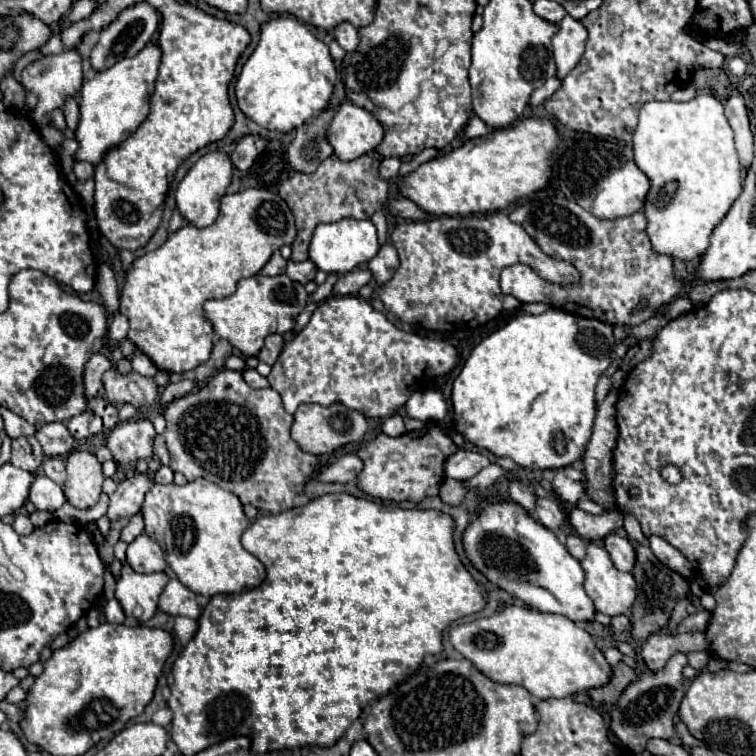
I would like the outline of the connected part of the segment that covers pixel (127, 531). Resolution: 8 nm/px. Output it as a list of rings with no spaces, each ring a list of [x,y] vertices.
[[[138,510],[138,512],[130,518],[128,526],[122,530],[122,536],[120,536],[120,538],[130,544],[136,536],[142,534],[142,530],[144,530],[144,516],[142,516],[142,510]]]

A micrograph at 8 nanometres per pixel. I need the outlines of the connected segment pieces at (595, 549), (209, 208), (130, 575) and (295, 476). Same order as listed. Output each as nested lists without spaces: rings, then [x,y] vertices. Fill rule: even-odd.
[[[590,542],[584,560],[580,562],[586,574],[584,588],[594,600],[598,612],[608,616],[630,614],[636,600],[636,582],[628,572],[620,572],[604,546]]]
[[[210,152],[210,154],[202,156],[190,168],[190,172],[182,178],[182,182],[176,188],[176,208],[188,224],[206,228],[218,218],[220,198],[224,196],[224,192],[232,180],[232,172],[234,172],[234,166],[232,166],[228,154],[222,154],[222,152]]]
[[[128,564],[122,568],[122,576],[116,586],[116,600],[124,608],[126,616],[135,617],[143,623],[158,610],[158,596],[162,594],[170,576],[166,572],[138,574]]]
[[[222,370],[222,372],[224,372],[224,374],[216,374],[216,376],[214,376],[206,386],[202,386],[198,392],[190,392],[190,394],[186,394],[184,398],[176,398],[174,402],[168,404],[168,408],[166,408],[166,412],[164,412],[164,418],[166,418],[164,438],[166,438],[166,446],[168,446],[168,450],[170,450],[170,468],[172,468],[174,472],[184,474],[190,482],[196,480],[196,478],[206,478],[206,480],[218,484],[220,488],[234,492],[234,494],[240,498],[242,504],[252,504],[252,506],[256,506],[258,510],[264,510],[264,512],[278,514],[278,512],[282,512],[282,510],[294,508],[296,498],[304,494],[304,488],[306,488],[308,480],[312,480],[312,476],[314,476],[314,472],[316,472],[316,462],[318,462],[318,466],[320,466],[320,460],[318,460],[314,454],[304,452],[304,450],[292,440],[290,428],[292,428],[292,424],[294,424],[294,416],[284,410],[282,400],[280,400],[280,394],[278,394],[276,390],[272,390],[272,388],[256,390],[256,388],[250,388],[250,386],[244,382],[244,378],[242,378],[240,372],[234,372],[234,370]]]

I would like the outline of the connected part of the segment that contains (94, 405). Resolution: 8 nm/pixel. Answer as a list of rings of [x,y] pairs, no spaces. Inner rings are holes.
[[[104,396],[88,400],[86,410],[80,416],[68,420],[68,430],[74,438],[88,438],[98,432],[110,432],[118,424],[118,410]]]

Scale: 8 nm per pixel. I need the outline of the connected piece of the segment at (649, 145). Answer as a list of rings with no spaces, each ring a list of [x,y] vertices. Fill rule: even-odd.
[[[698,94],[696,98],[688,100],[688,102],[674,102],[674,100],[668,100],[668,102],[646,102],[642,108],[640,108],[640,118],[638,118],[638,126],[636,126],[636,132],[634,132],[634,162],[636,166],[650,178],[652,182],[652,188],[648,192],[648,198],[646,198],[646,208],[644,208],[644,214],[648,218],[648,236],[650,236],[650,242],[652,242],[652,248],[658,252],[658,254],[668,254],[668,256],[676,256],[680,260],[694,260],[694,258],[700,258],[706,248],[708,248],[708,236],[712,234],[714,226],[718,226],[722,222],[722,218],[726,216],[726,212],[730,210],[730,206],[734,204],[734,200],[740,196],[742,192],[742,178],[740,178],[740,164],[738,164],[738,154],[736,154],[736,148],[734,148],[734,132],[726,120],[726,114],[724,114],[724,106],[722,102],[712,96],[712,94]]]

